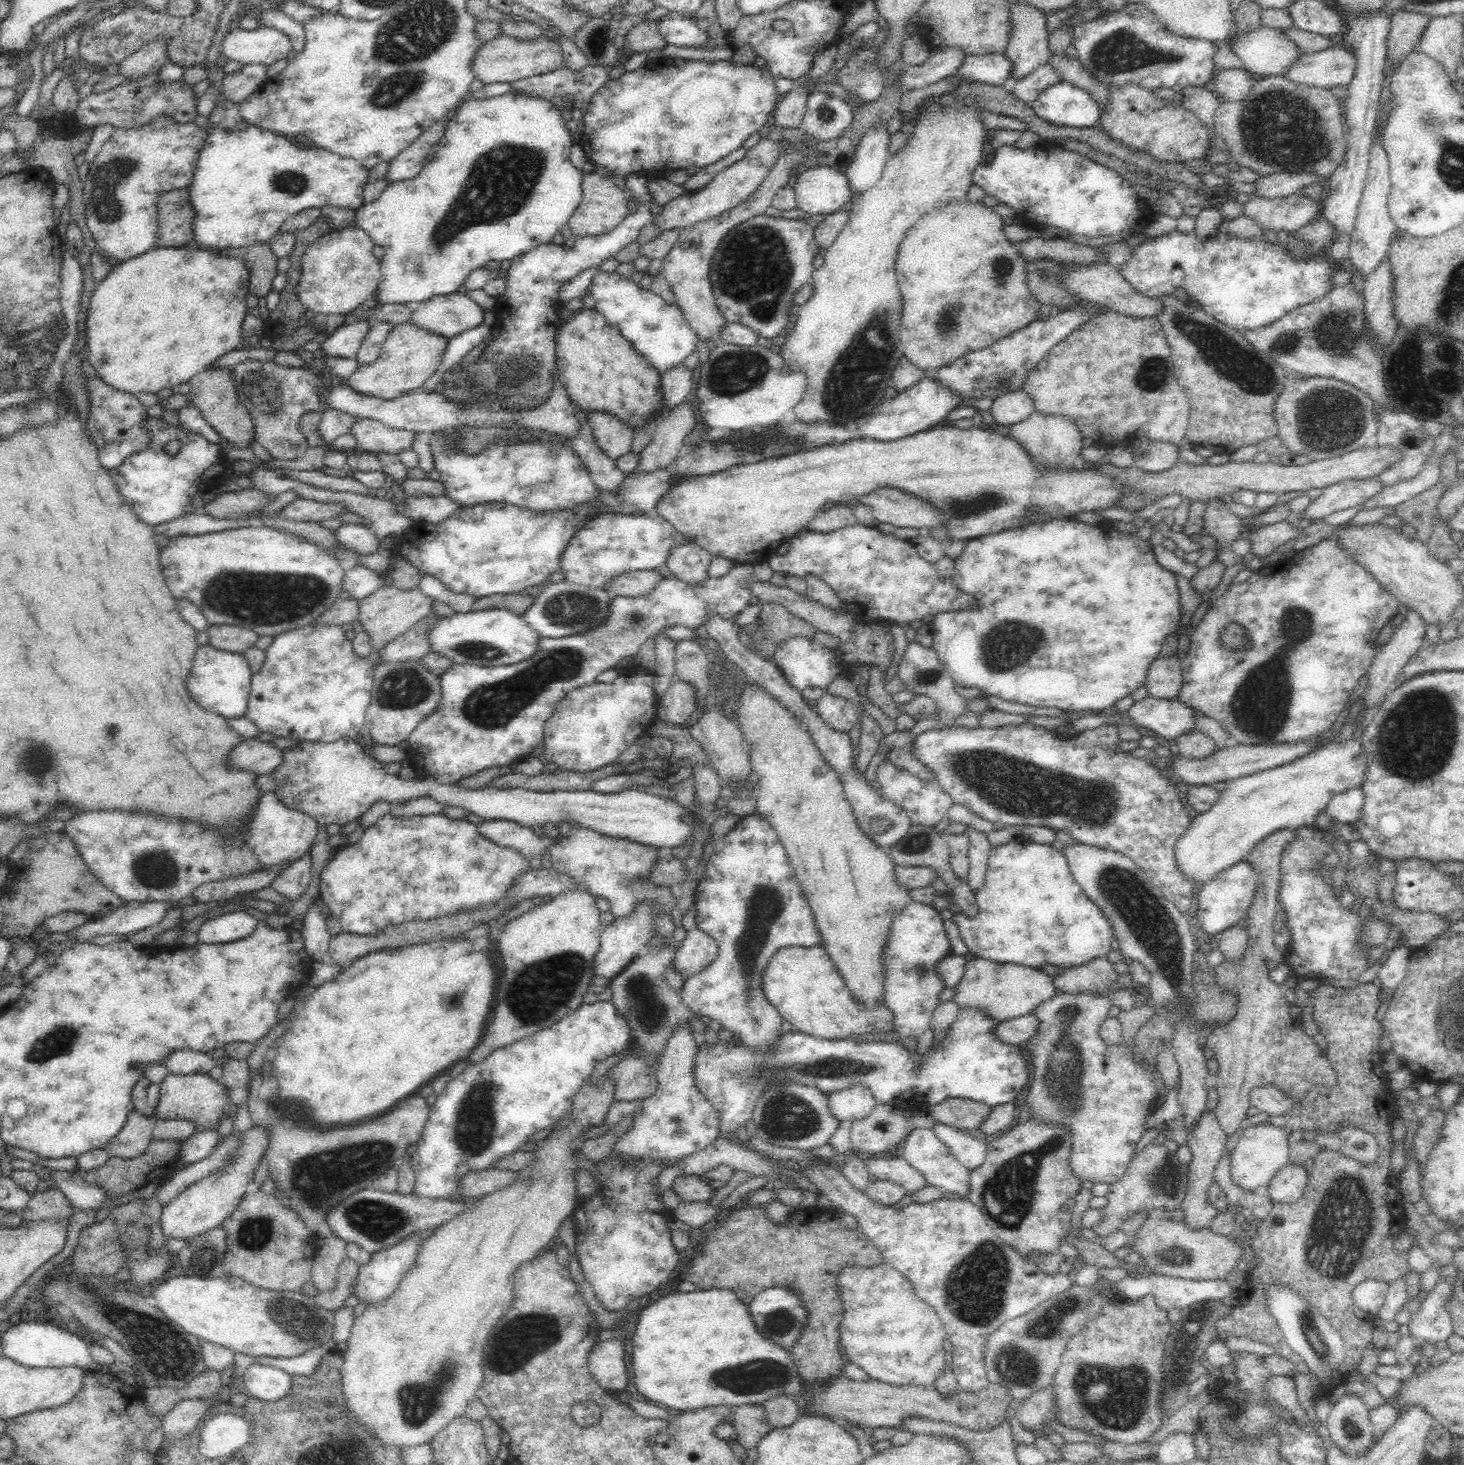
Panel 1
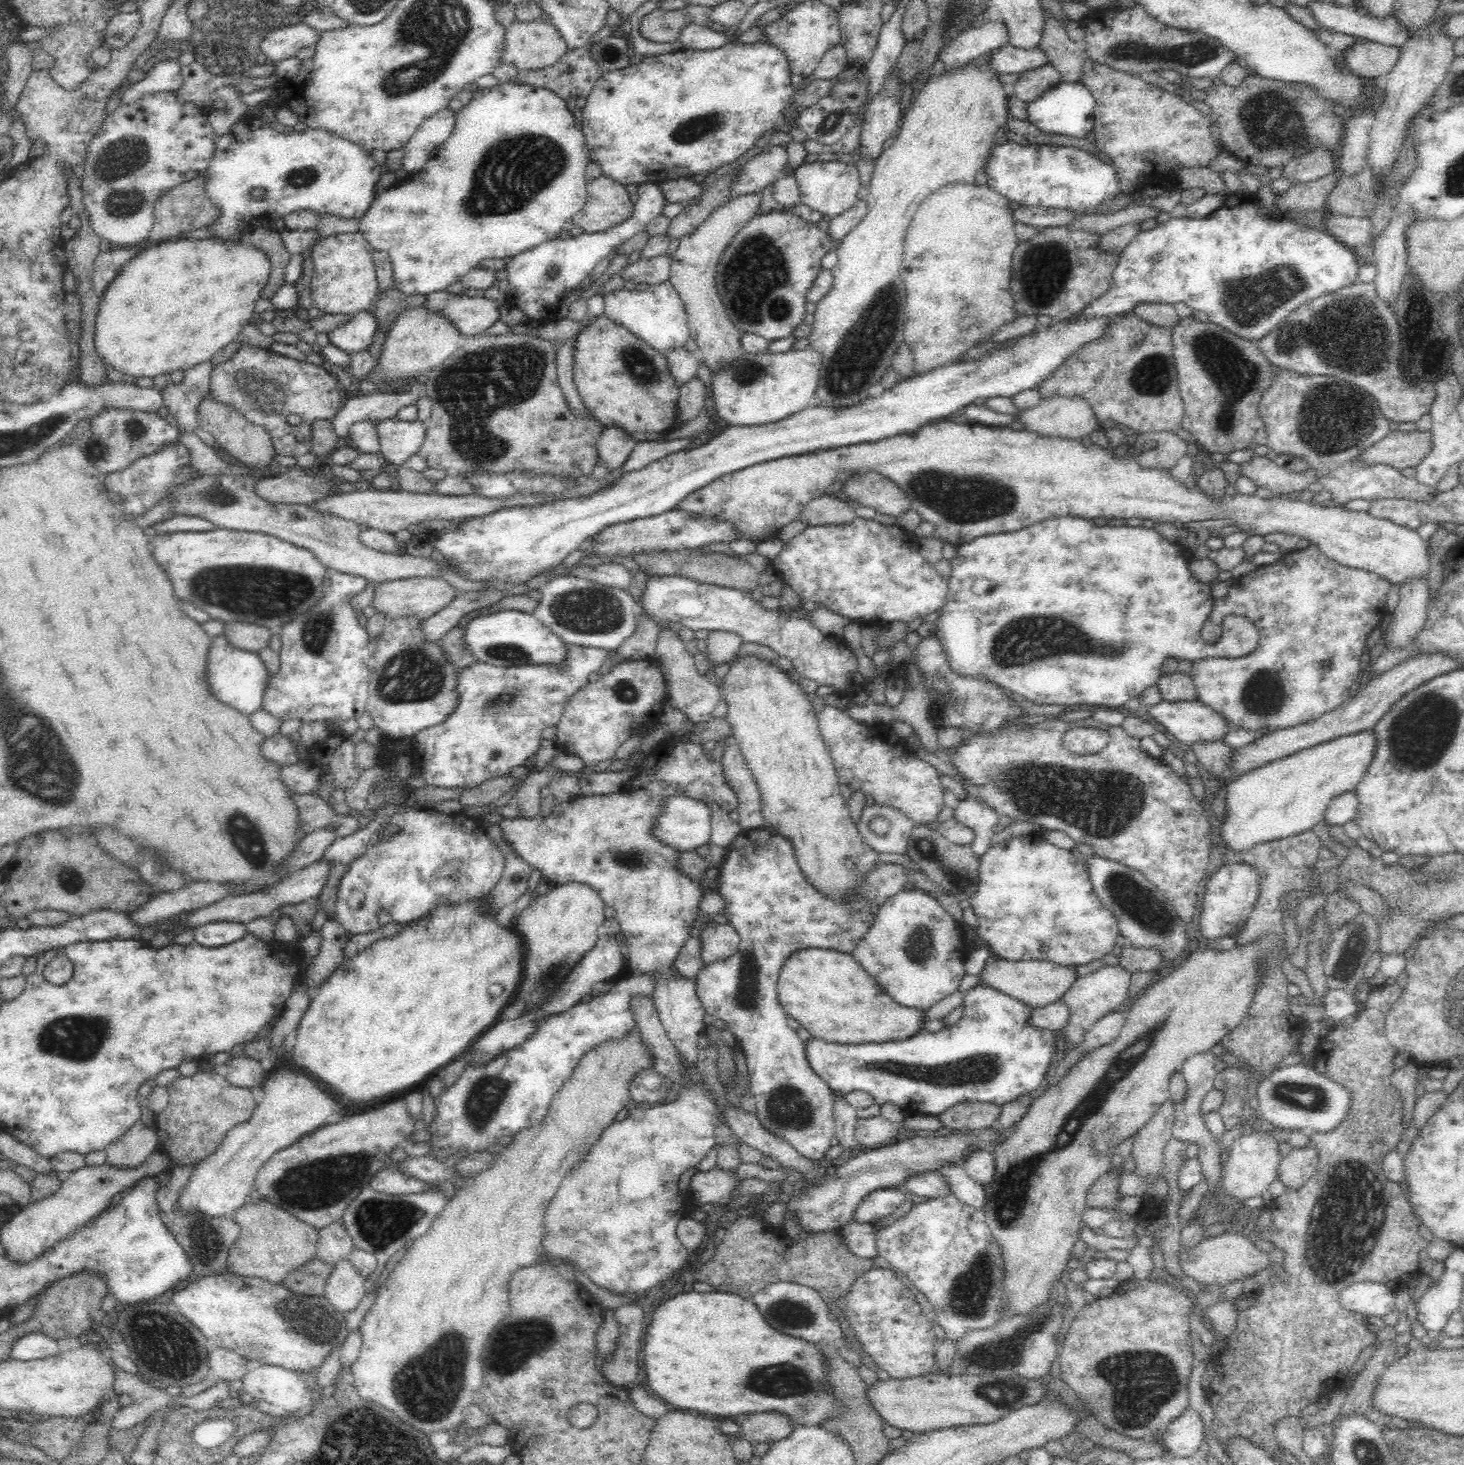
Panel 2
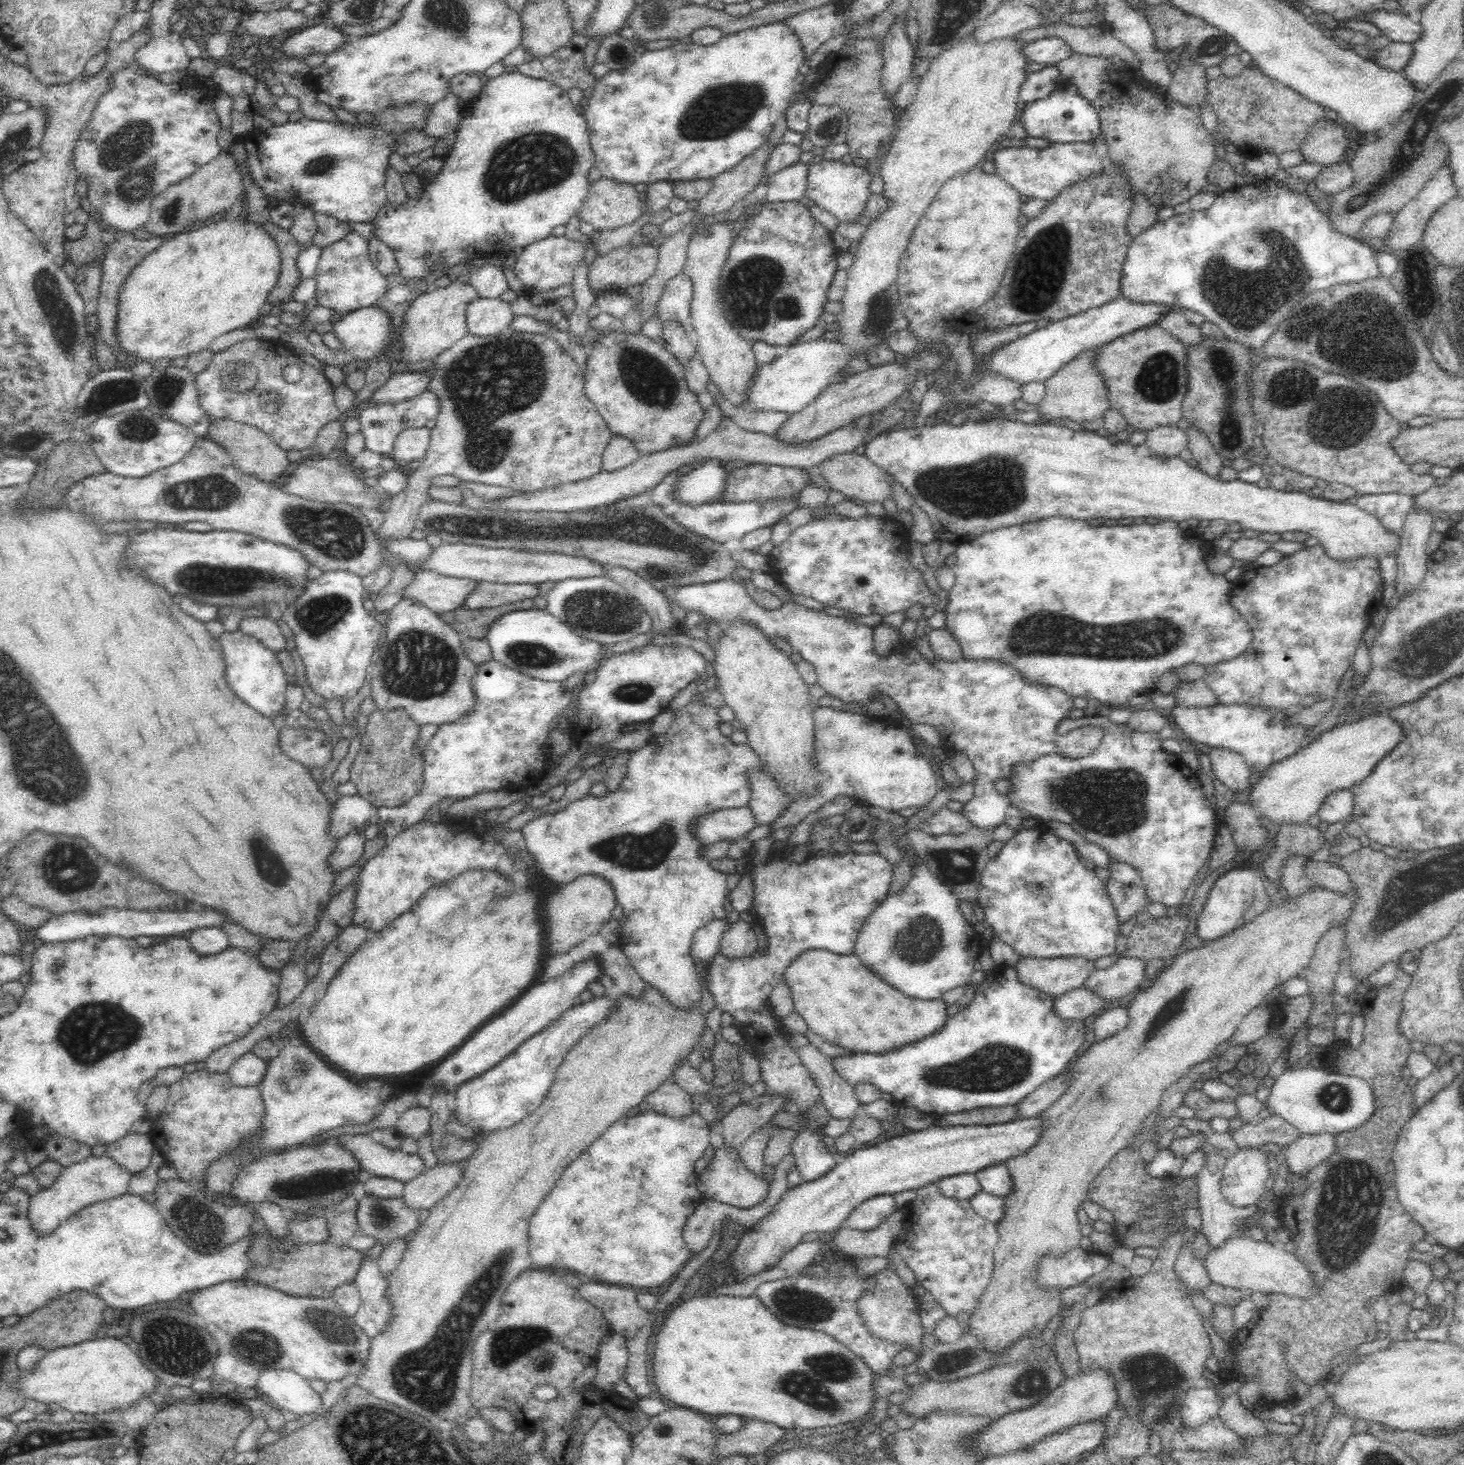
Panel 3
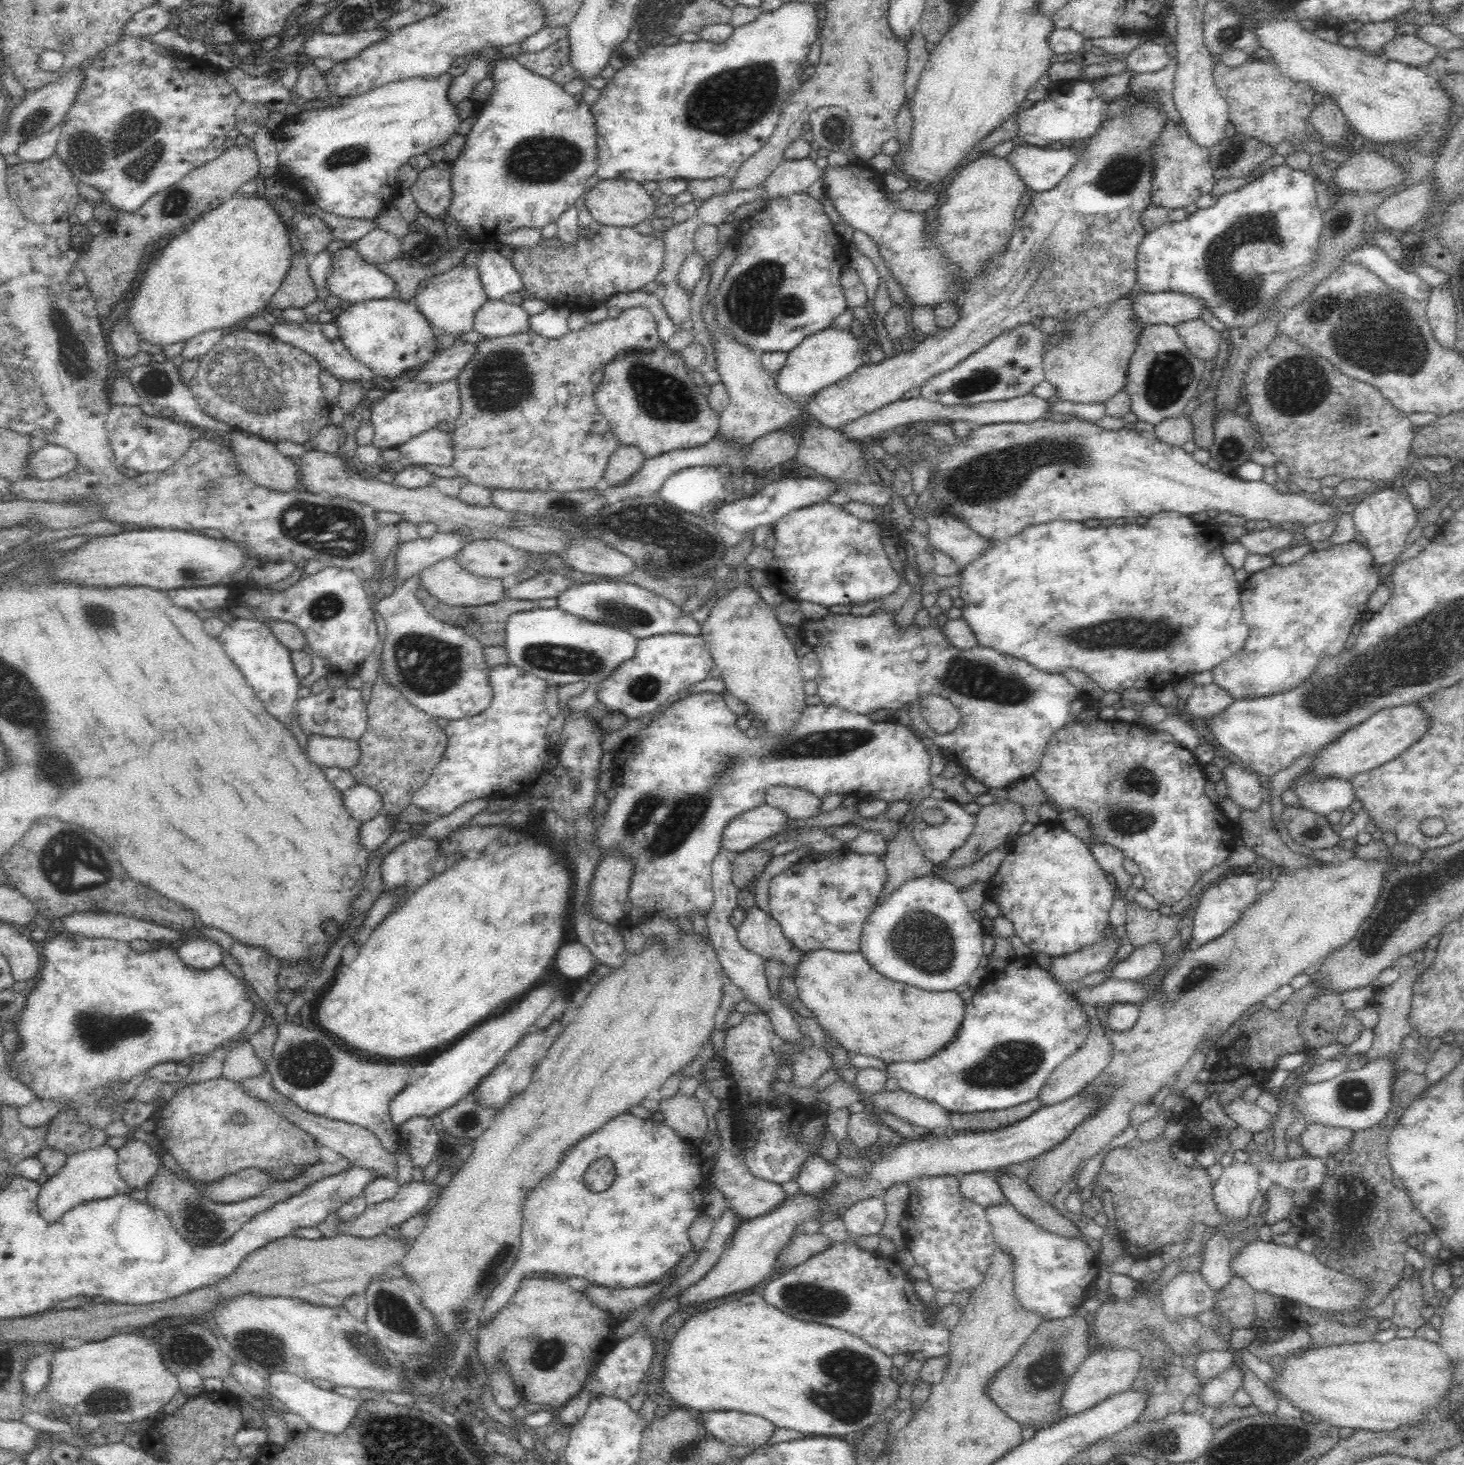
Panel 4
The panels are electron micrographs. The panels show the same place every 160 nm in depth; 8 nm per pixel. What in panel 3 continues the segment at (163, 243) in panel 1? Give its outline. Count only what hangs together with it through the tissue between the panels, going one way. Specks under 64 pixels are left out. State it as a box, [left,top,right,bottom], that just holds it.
[144,150,244,237]

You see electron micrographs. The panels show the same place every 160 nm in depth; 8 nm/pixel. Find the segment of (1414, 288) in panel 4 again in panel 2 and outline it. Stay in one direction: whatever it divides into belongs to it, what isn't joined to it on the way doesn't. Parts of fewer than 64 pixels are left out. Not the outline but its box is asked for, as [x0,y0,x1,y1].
[1063,190,1362,342]

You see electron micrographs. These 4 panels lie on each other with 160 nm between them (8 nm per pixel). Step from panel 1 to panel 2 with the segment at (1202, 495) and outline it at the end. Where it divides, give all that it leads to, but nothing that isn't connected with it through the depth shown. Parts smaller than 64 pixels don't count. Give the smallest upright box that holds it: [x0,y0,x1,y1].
[1239,431,1432,496]

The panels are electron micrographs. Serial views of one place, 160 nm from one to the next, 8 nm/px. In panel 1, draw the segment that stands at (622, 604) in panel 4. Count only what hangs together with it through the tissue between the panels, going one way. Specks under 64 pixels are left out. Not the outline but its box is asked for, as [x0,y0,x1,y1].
[523,580,614,638]

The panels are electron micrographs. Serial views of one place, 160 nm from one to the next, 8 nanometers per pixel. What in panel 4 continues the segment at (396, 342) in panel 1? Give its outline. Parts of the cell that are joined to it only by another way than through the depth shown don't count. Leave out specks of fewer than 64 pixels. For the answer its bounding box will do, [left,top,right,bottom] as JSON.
[413,258,489,341]

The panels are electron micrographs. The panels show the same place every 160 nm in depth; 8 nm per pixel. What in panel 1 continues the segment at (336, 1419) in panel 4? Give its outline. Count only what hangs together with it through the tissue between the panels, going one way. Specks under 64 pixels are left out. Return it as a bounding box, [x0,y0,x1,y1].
[244,1363,294,1402]

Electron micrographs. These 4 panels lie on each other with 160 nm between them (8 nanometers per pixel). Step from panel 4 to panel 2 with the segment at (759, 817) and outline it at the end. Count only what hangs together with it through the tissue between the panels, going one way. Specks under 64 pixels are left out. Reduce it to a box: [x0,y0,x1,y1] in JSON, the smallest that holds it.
[654,795,711,851]

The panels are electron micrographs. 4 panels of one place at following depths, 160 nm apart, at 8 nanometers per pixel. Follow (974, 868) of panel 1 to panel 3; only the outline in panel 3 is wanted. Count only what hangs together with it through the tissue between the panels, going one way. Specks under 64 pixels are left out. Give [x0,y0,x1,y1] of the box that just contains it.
[663,578,1104,828]

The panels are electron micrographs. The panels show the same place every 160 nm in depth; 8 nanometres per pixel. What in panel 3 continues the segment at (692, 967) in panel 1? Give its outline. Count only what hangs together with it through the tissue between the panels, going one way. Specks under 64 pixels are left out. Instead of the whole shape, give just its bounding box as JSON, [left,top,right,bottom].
[717,916,757,959]

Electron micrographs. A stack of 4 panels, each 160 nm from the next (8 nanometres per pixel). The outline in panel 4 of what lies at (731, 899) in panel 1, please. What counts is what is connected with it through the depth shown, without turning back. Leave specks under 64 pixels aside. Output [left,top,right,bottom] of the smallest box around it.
[769,848,887,1197]

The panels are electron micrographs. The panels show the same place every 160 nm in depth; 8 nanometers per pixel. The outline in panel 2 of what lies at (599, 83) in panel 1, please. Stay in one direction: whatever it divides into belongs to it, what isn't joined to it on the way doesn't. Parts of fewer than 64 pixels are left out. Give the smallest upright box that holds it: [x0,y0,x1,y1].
[518,47,603,100]

